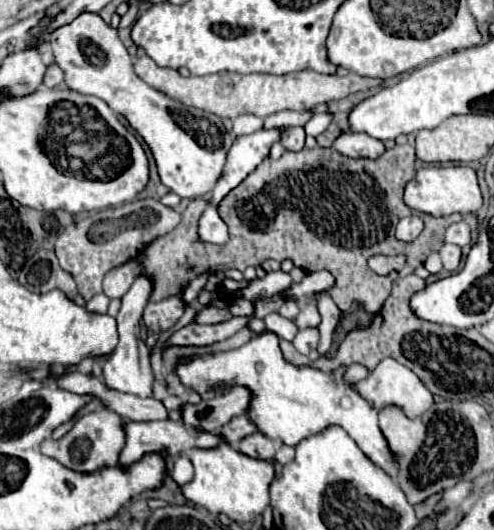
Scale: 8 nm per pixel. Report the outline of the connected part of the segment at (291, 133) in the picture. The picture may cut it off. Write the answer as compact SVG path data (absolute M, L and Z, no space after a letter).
M282 128L282 146L286 150L292 150L292 152L302 150L304 140L306 140L304 128Z

